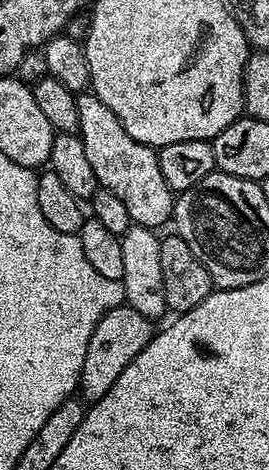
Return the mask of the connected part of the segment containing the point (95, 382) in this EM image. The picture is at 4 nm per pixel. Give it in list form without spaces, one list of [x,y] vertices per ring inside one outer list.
[[[124,304],[105,312],[97,328],[93,328],[93,336],[89,336],[89,348],[85,352],[79,377],[79,390],[82,397],[88,403],[101,400],[101,396],[105,396],[105,392],[109,392],[109,388],[117,384],[117,376],[125,372],[129,360],[133,360],[133,356],[137,356],[137,352],[141,352],[141,348],[149,344],[149,340],[156,332],[156,323],[152,319],[141,316],[141,312],[137,312],[137,308],[132,306]]]

